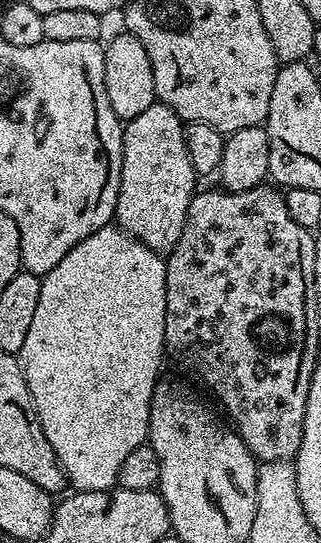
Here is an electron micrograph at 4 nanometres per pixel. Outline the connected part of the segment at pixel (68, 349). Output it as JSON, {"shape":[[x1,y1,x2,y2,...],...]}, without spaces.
{"shape":[[116,224,91,232,42,277,39,305,19,361,43,436,55,448,61,471,74,491,114,489,123,460,135,448,146,445,151,400,162,377,161,358,166,357,166,320,165,258]]}

